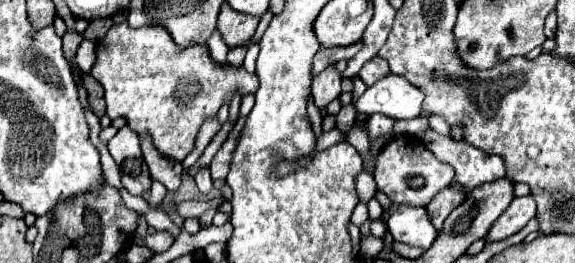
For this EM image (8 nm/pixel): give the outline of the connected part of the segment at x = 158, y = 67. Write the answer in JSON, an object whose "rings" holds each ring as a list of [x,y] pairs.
{"rings":[[[128,22],[114,24],[106,36],[96,46],[96,62],[90,70],[90,74],[104,86],[104,98],[106,98],[106,114],[114,120],[118,116],[124,116],[128,120],[128,126],[136,134],[150,134],[154,140],[154,146],[164,154],[178,162],[182,162],[192,150],[196,136],[202,128],[202,124],[218,114],[222,104],[226,100],[232,100],[236,94],[256,94],[260,82],[256,74],[248,74],[244,66],[232,66],[232,64],[216,64],[210,56],[210,50],[206,44],[190,44],[186,48],[176,46],[170,32],[164,26],[142,26],[132,28]]]}

